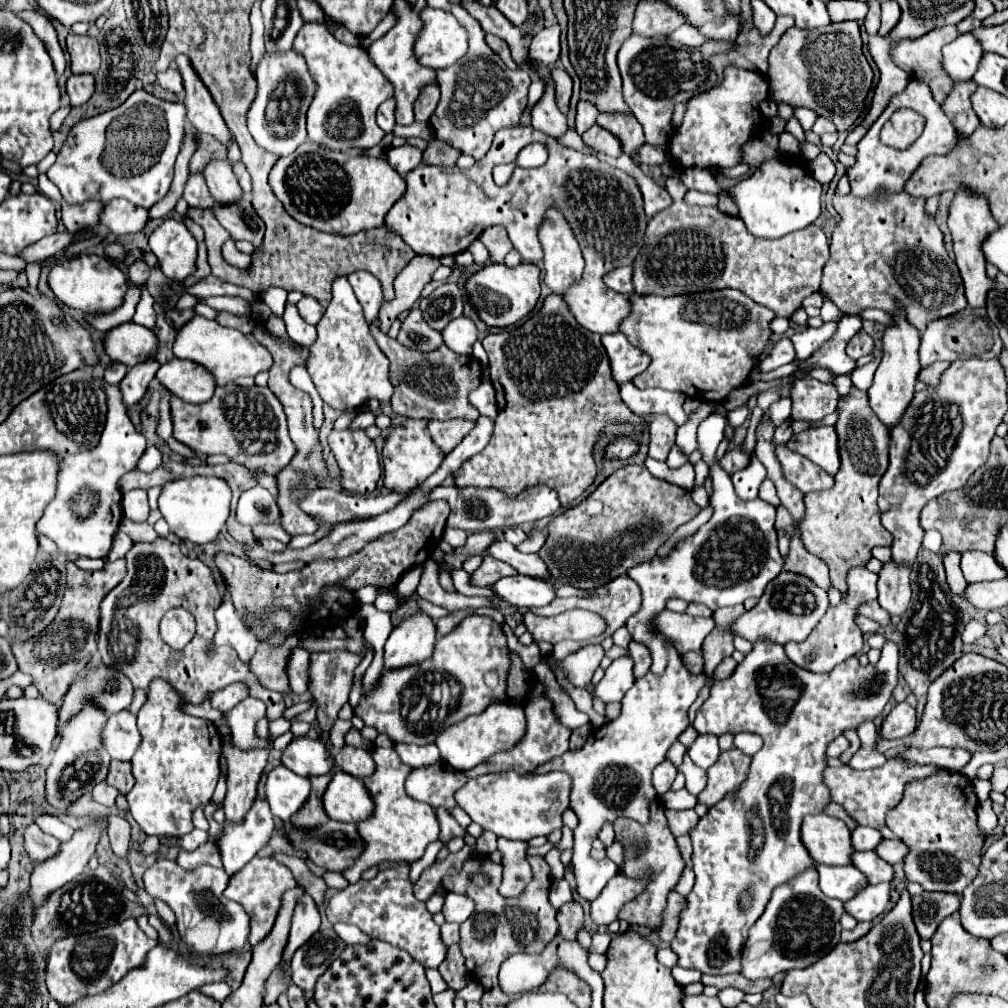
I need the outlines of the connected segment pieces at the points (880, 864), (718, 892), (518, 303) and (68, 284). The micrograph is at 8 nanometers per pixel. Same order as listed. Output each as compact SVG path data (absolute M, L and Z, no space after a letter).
M875 851L853 853L851 863L867 877L867 881L871 885L877 885L877 883L893 879L893 867L889 863L885 863L883 859L879 859Z
M735 637L733 643L737 651L747 655L729 679L713 683L711 695L697 711L693 725L697 733L715 735L751 731L763 737L763 747L753 757L747 783L711 807L709 815L705 815L689 833L693 841L695 885L687 895L687 905L679 913L679 927L675 939L671 941L671 949L679 957L677 965L709 975L737 973L741 969L741 949L745 945L747 931L763 915L771 899L771 891L803 869L815 867L799 839L799 827L803 815L821 813L831 801L821 779L821 773L827 767L823 761L827 743L845 729L855 729L863 719L877 717L897 685L897 647L893 641L885 643L877 665L861 667L857 657L853 657L841 663L841 675L833 675L833 671L819 675L795 667L787 659L783 645L771 643L769 639L757 639L751 645L743 637Z
M491 263L473 273L465 281L465 291L471 305L475 307L479 319L489 327L506 328L516 324L535 307L541 285L539 285L539 267L531 263L519 263L509 269L503 263Z
M81 255L75 259L57 261L51 265L51 271L47 275L47 283L55 297L71 309L79 309L83 313L101 313L101 311L113 311L119 307L125 291L127 291L127 277L125 273L111 265L105 257L99 255Z

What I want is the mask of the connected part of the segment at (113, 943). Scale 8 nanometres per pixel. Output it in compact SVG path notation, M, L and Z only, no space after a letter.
M125 919L109 929L95 931L93 935L71 935L57 939L47 959L47 989L61 1005L75 1003L81 997L95 995L117 983L131 969L139 967L145 955L157 945L157 939L147 937L135 923Z

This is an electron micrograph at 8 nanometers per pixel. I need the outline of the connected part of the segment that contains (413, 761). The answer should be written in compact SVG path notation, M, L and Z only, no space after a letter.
M397 743L395 751L403 759L403 763L407 763L411 767L429 767L431 763L439 763L439 759L441 759L435 743L431 743L431 745Z

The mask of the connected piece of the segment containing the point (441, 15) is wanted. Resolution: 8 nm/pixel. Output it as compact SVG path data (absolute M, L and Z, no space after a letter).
M425 7L421 11L423 31L415 41L415 57L423 67L449 67L467 51L467 33L457 19L443 11Z

